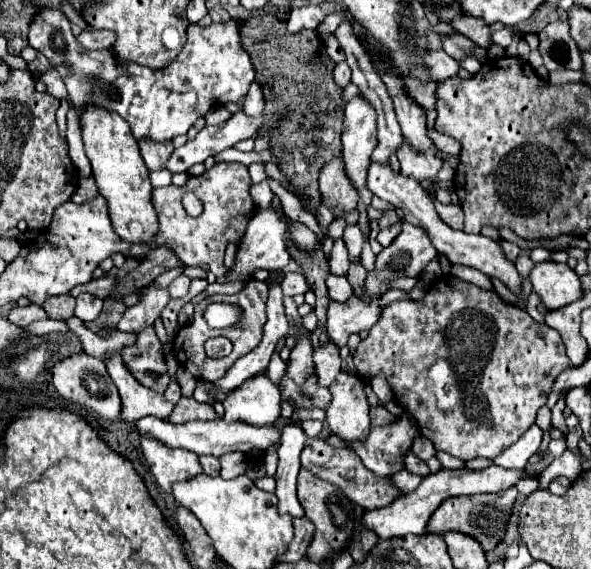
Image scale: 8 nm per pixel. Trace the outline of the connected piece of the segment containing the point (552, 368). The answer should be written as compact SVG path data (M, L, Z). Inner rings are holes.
M444 274L430 286L422 300L392 302L382 310L382 316L368 338L362 340L354 352L354 366L362 378L374 378L378 372L384 374L396 402L416 420L420 434L430 438L436 450L466 462L472 458L492 460L512 446L534 424L536 412L546 404L558 374L572 364L566 346L554 328L536 324L524 310L506 304L494 290L482 290L452 274ZM440 358L452 368L452 386L444 388L444 396L434 392L434 382L428 378L430 366Z

